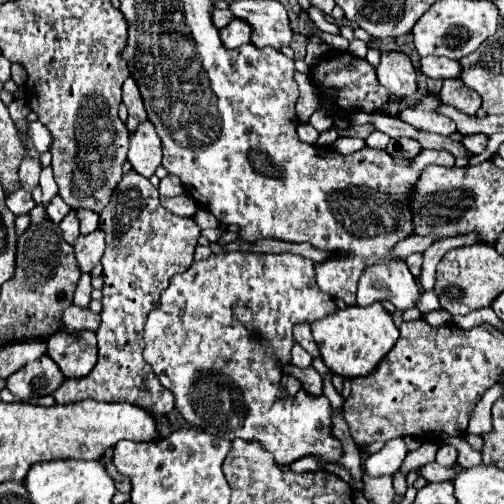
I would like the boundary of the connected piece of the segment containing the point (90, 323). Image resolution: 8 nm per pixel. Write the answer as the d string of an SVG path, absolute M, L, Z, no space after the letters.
M77 306L65 308L61 318L61 326L75 334L79 330L97 330L99 322L101 322L99 314L93 314L89 308L77 308Z

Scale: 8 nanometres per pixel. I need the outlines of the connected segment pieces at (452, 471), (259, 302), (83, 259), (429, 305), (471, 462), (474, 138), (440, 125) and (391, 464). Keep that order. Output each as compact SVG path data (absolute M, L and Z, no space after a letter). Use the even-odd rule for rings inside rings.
M431 462L431 464L421 466L417 472L427 482L443 482L443 480L453 480L459 470L461 470L461 466L457 466L457 468L443 468L437 462Z
M213 254L209 260L193 262L187 272L171 278L157 308L147 316L143 356L159 382L173 392L177 412L195 428L227 440L257 440L285 466L307 454L319 456L325 462L337 462L343 454L343 446L331 432L333 412L329 400L323 394L309 396L303 390L297 396L287 396L281 392L279 384L279 362L291 360L291 348L295 344L291 334L293 324L315 322L335 310L335 300L323 294L315 284L313 260L295 254Z
M97 228L91 234L79 236L75 246L73 246L73 250L75 250L75 256L77 256L81 272L91 272L99 264L99 260L103 256L103 250L105 250L103 230Z
M431 290L431 292L423 292L417 308L425 314L425 312L433 312L439 308L439 300L437 300L437 294Z
M455 436L451 439L451 444L457 448L459 454L459 462L458 464L464 468L471 468L473 466L477 466L482 463L482 455L481 452L474 450L467 443L463 436ZM458 438L458 444L456 439Z
M471 134L471 136L465 136L461 144L463 144L469 152L481 154L481 152L485 152L487 142L489 142L489 136L487 136L487 134Z
M425 92L415 106L403 108L397 118L411 124L415 130L419 130L423 134L451 136L451 134L457 132L457 126L455 126L455 122L451 118L437 112L439 106L441 106L439 96L431 94L431 92Z
M401 438L389 440L377 454L369 456L365 462L365 472L369 476L393 476L407 456L405 442Z

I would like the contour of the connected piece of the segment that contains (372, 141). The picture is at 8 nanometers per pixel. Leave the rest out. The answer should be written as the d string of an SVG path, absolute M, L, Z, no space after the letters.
M375 130L375 132L371 132L371 136L369 136L365 142L367 142L369 148L385 148L389 140L391 140L391 136L387 136L385 132Z

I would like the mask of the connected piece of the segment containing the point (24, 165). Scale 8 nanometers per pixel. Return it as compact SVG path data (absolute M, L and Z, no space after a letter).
M25 148L25 158L23 162L19 164L19 182L21 182L21 188L25 192L33 192L35 186L39 186L39 174L41 174L41 162L31 158L29 150Z

